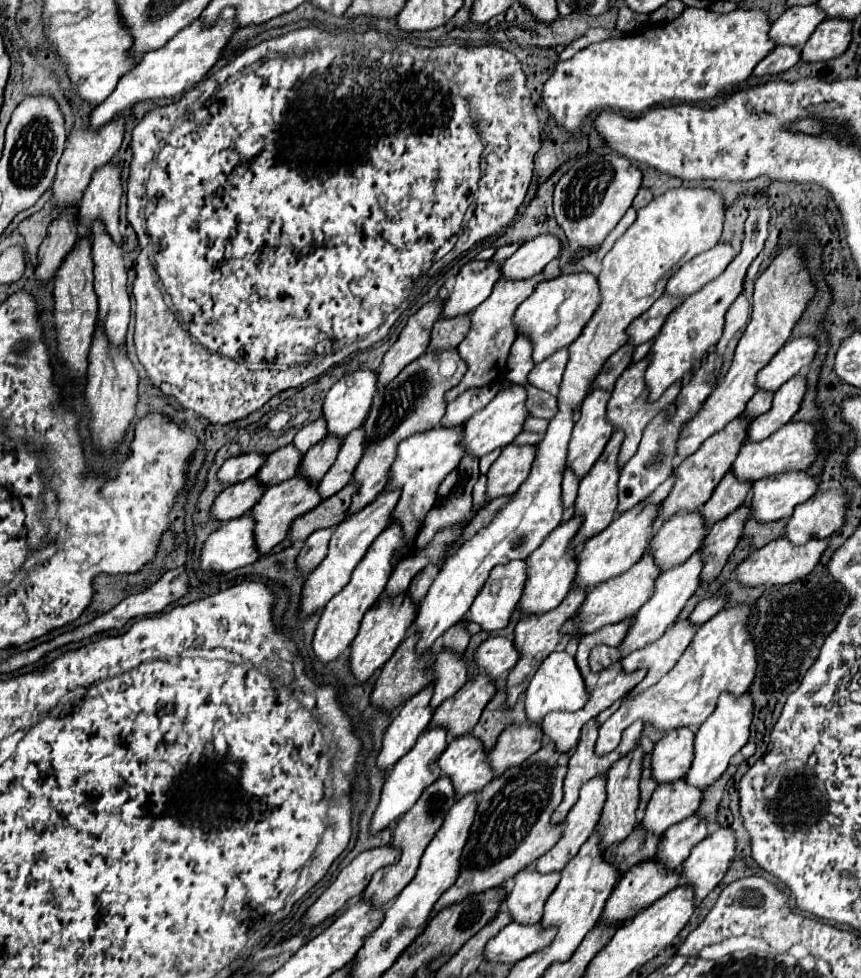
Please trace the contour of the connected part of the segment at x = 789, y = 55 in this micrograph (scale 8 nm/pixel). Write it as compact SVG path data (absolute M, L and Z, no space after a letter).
M775 47L765 59L761 59L761 63L757 63L757 67L753 69L753 77L771 77L791 69L793 65L797 65L799 53L801 51L793 47Z

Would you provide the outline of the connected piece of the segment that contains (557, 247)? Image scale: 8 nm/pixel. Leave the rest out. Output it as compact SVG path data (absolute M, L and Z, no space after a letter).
M539 235L523 243L507 261L501 263L501 279L527 279L543 271L561 253L561 241L551 235Z

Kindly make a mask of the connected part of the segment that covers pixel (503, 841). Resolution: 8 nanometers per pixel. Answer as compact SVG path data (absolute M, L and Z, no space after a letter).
M551 743L541 747L521 765L509 769L481 791L477 817L461 855L461 875L435 905L435 913L457 905L463 897L485 893L513 879L521 869L533 865L561 837L561 825L551 825L551 813L563 799L563 779L567 773L567 753L557 753Z

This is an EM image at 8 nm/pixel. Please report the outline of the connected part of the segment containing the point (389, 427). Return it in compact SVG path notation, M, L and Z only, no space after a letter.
M457 351L425 353L413 363L409 363L385 389L381 389L381 393L375 395L369 415L363 423L365 453L357 465L357 471L353 471L353 483L357 483L359 489L347 509L347 517L369 505L385 489L397 445L411 435L435 429L439 425L447 407L443 395L461 381L465 371L465 363L457 355Z

